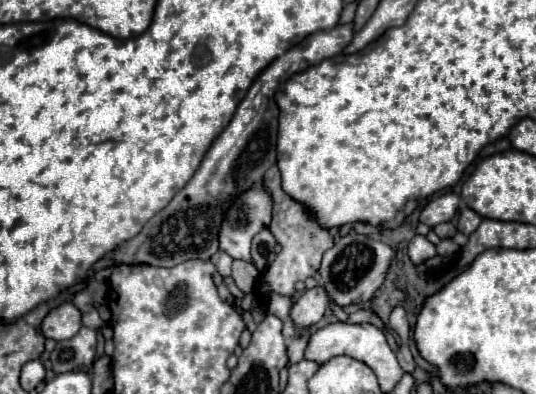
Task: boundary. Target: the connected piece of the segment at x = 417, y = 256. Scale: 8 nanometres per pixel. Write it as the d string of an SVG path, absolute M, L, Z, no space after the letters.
M414 236L408 244L408 254L410 254L412 264L418 266L418 264L426 262L430 258L430 254L436 254L436 248L424 236Z

